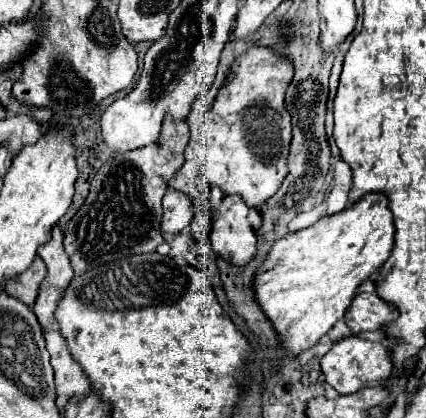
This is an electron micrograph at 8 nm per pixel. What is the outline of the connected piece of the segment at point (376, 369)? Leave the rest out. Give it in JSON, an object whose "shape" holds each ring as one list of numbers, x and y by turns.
{"shape":[[349,336,333,344,333,348,323,356,321,370,325,374,325,382,333,386,339,394,353,394,365,386,377,386,391,378,393,374,391,350,379,342,369,342,359,336]]}

